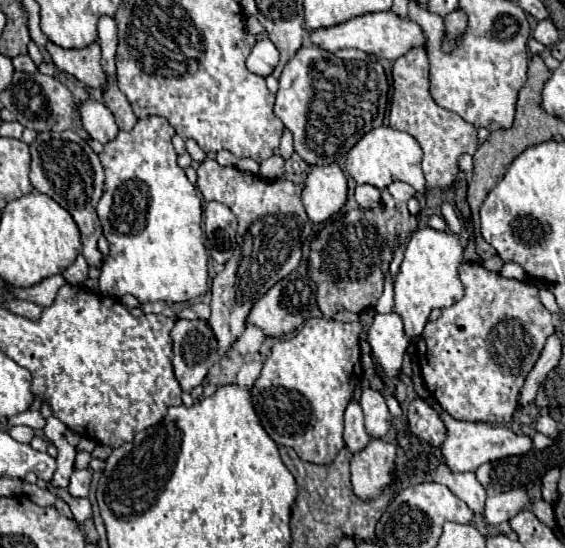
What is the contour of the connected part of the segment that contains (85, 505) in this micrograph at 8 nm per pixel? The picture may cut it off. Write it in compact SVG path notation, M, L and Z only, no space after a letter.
M50 487L50 491L52 491L56 497L62 497L62 499L70 505L70 511L74 513L74 521L76 521L76 523L82 525L86 519L92 519L92 505L90 505L88 499L74 499L74 497L70 497L68 491L56 489L56 487Z

